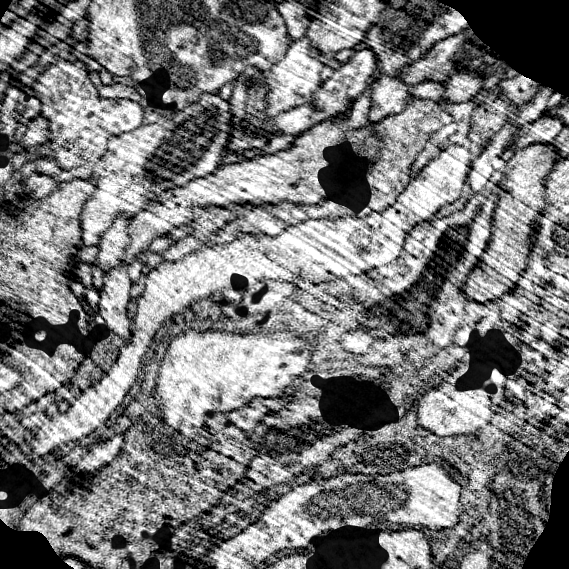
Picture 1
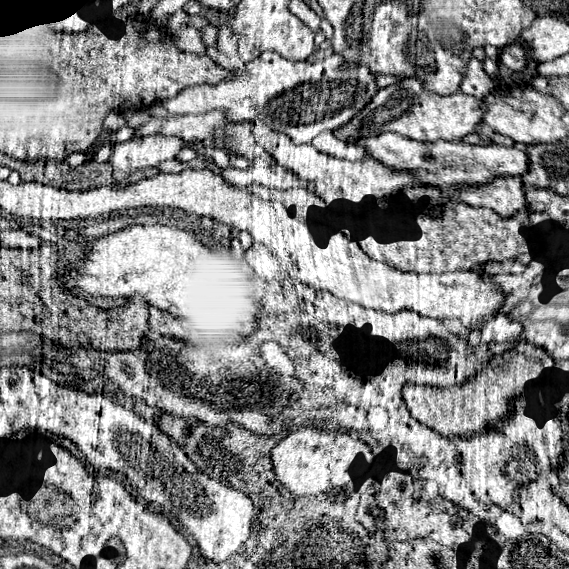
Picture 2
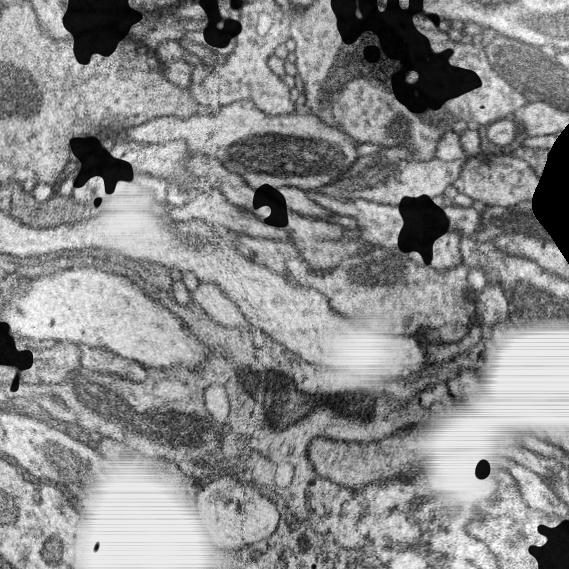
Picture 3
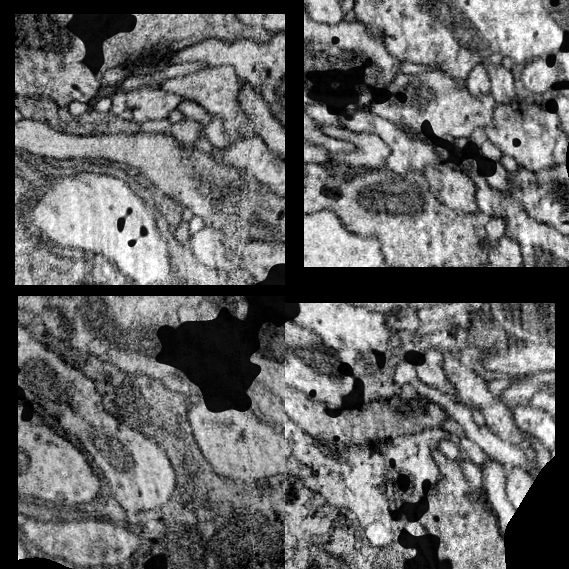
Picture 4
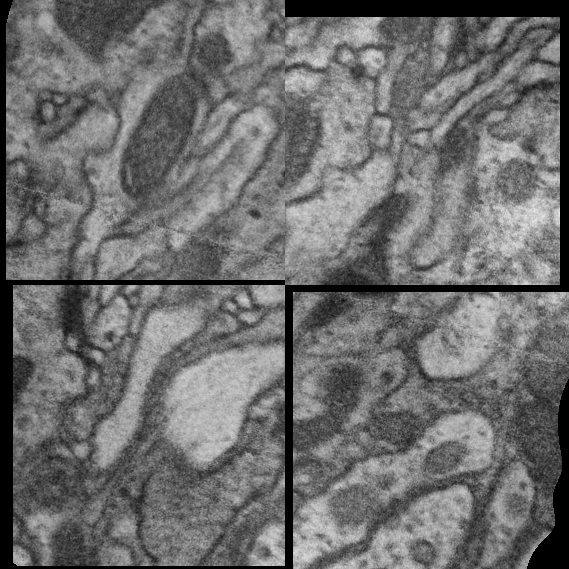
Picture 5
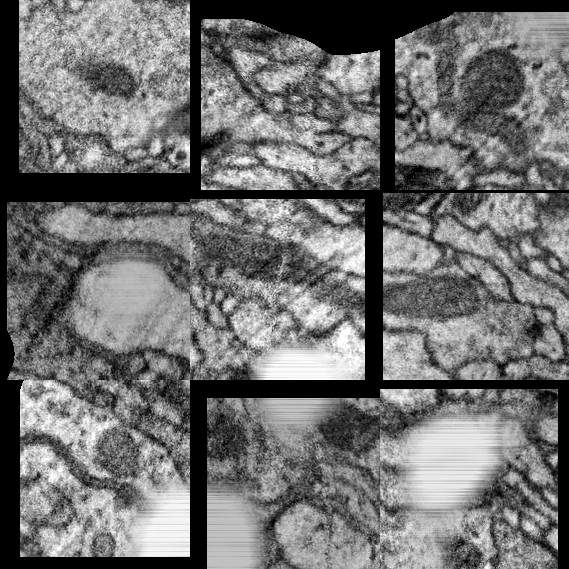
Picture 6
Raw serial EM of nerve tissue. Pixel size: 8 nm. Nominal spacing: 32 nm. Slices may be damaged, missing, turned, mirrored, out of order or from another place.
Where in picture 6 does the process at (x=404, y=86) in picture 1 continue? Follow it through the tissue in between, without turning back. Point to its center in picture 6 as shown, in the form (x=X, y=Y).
(x=497, y=284)

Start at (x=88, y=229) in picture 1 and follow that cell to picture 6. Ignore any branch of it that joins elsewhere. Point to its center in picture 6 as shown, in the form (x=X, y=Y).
(x=425, y=181)

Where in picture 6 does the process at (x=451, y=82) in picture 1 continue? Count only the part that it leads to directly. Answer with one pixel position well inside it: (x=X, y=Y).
(x=551, y=343)

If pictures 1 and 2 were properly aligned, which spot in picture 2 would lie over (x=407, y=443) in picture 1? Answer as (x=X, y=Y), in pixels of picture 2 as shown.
(x=246, y=466)

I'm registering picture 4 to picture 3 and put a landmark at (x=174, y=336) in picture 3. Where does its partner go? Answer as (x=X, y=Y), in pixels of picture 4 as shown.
(x=160, y=265)

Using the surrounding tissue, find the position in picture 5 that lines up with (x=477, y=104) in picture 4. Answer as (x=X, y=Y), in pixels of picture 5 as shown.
(x=241, y=4)

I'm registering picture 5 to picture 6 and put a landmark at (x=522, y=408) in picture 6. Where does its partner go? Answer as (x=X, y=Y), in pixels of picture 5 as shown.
(x=410, y=88)

